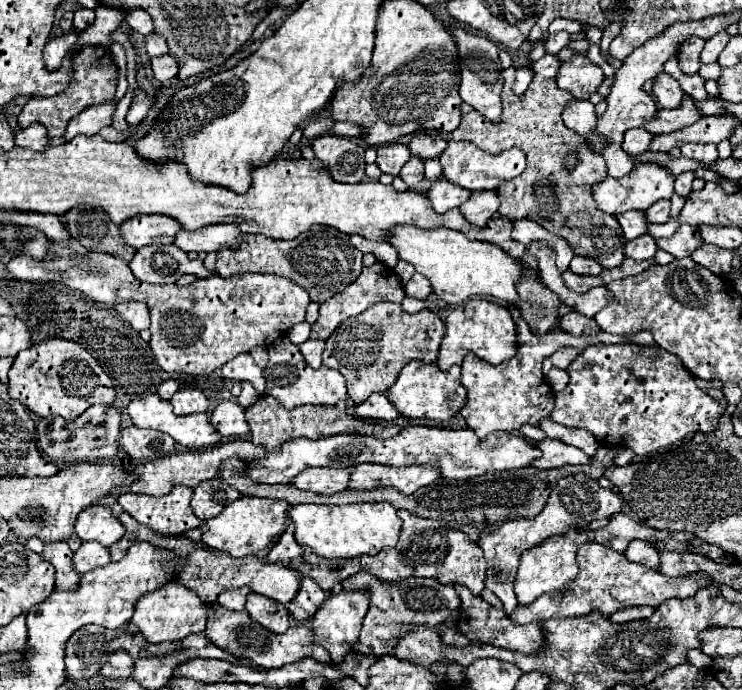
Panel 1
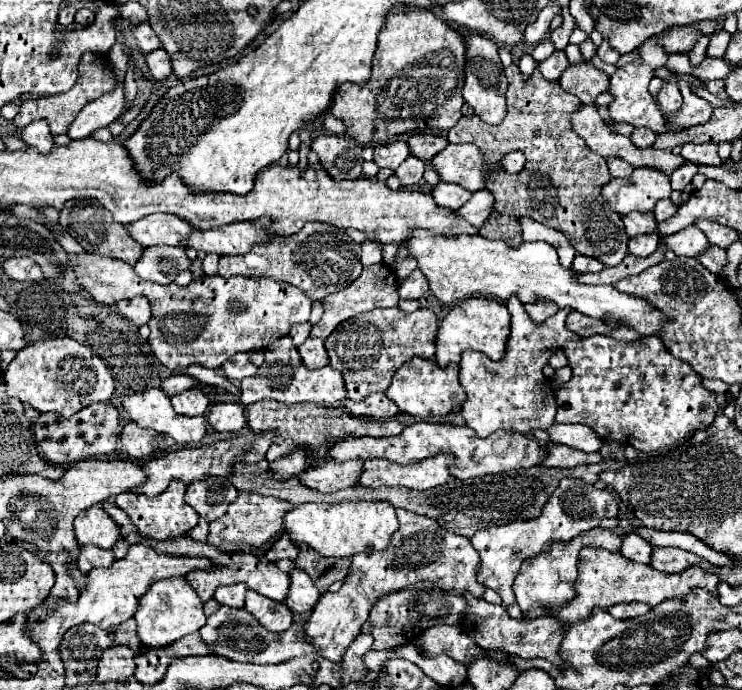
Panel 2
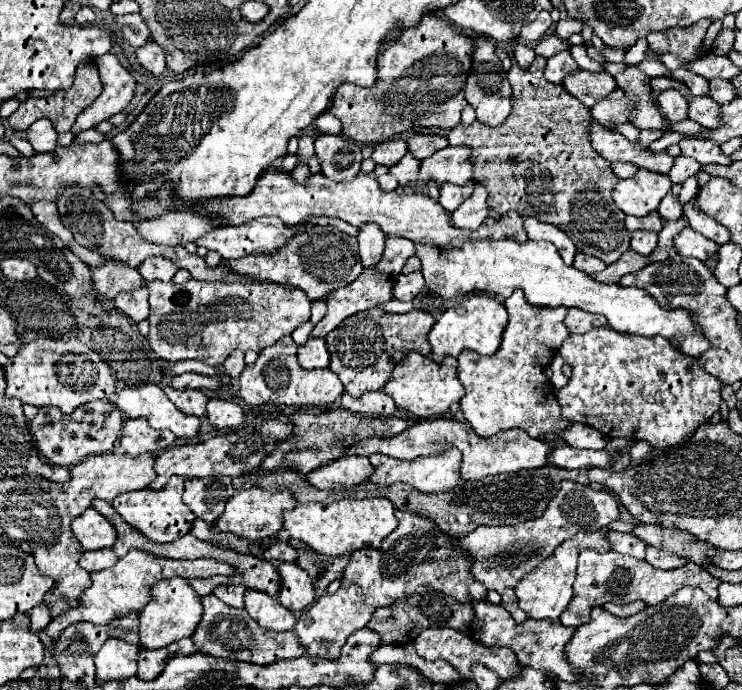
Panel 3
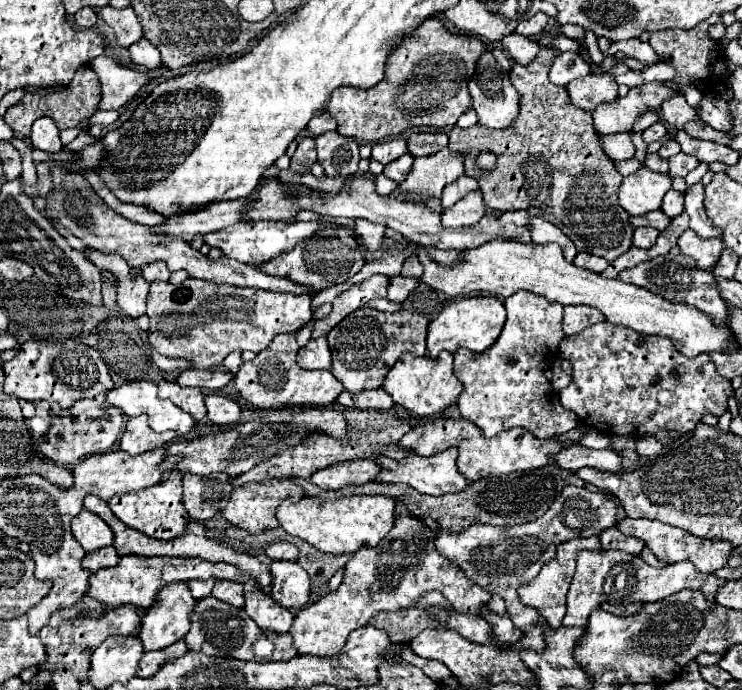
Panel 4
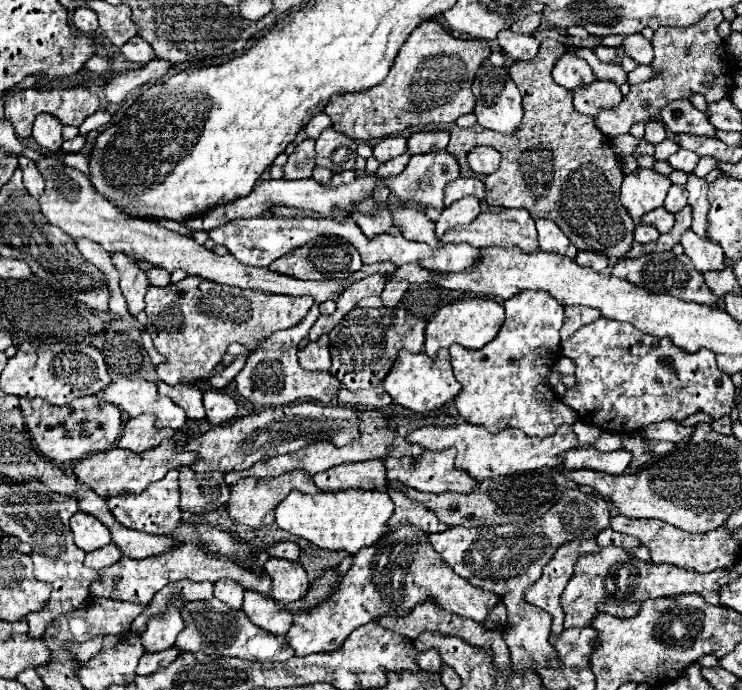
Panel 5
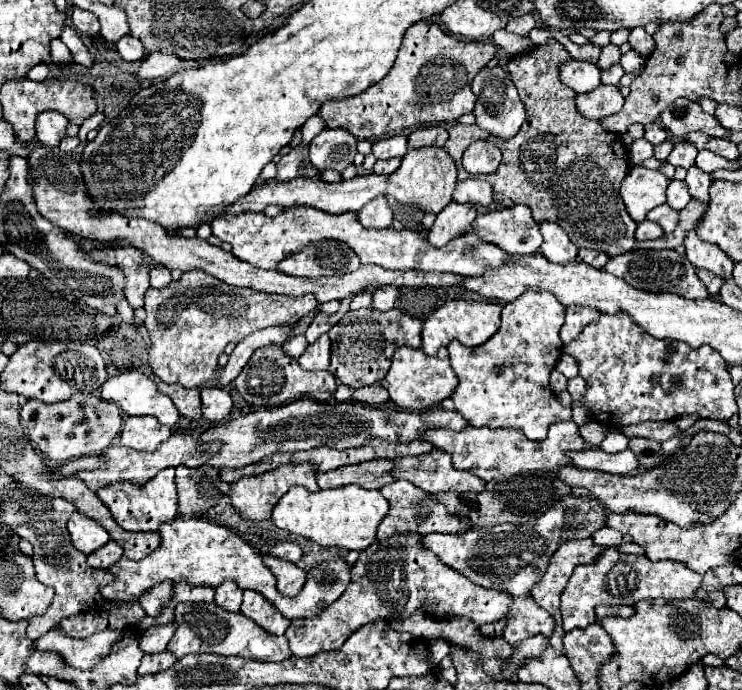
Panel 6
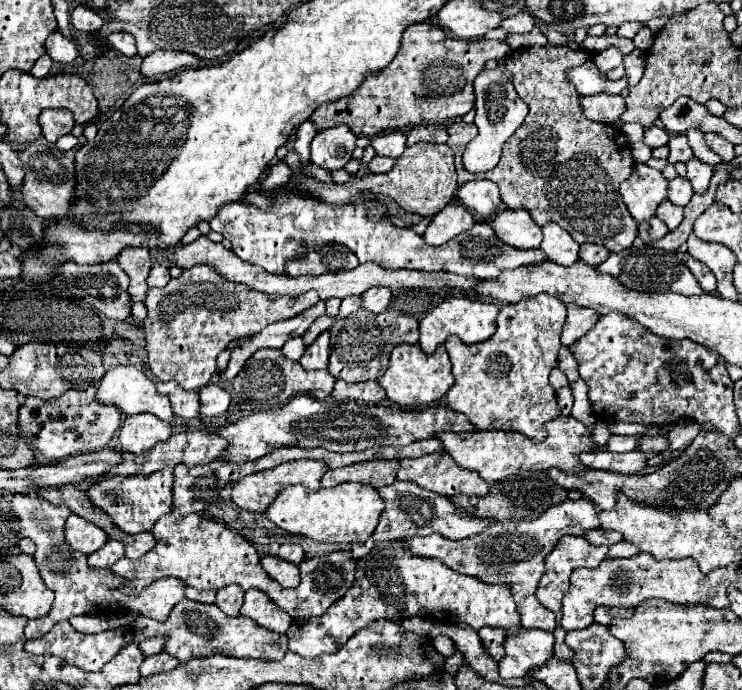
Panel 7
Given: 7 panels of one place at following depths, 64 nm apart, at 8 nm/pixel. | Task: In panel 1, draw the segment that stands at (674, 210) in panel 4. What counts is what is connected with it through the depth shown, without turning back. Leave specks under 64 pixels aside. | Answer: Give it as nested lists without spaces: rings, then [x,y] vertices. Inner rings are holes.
[[[658,200],[658,202],[654,202],[644,214],[646,214],[646,220],[650,224],[662,224],[662,222],[666,222],[668,216],[670,216],[670,200]]]

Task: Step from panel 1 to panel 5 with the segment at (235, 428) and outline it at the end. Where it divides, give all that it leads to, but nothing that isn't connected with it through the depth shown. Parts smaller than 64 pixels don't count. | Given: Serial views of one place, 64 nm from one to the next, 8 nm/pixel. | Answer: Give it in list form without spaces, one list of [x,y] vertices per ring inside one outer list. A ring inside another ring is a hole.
[[[220,390],[204,392],[204,408],[206,408],[206,418],[212,424],[228,422],[228,420],[236,418],[236,412],[238,412],[238,404]]]

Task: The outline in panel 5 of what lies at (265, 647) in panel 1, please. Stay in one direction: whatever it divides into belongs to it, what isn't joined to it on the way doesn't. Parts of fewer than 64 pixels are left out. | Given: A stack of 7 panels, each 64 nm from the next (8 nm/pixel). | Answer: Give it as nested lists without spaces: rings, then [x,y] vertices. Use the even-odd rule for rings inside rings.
[[[212,598],[200,602],[188,602],[182,610],[186,628],[178,634],[176,646],[182,652],[204,652],[216,656],[234,656],[242,660],[258,660],[258,662],[286,662],[294,656],[286,636],[274,636],[256,628],[250,618],[242,610],[232,610],[228,604]]]

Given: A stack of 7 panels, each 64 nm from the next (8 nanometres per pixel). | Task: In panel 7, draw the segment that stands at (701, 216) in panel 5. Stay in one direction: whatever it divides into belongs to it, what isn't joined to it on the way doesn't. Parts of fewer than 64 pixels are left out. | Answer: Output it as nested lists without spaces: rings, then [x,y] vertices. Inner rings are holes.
[[[692,158],[686,166],[688,166],[688,176],[686,176],[686,178],[690,180],[692,190],[694,190],[696,194],[704,194],[706,188],[708,188],[708,184],[710,184],[710,178],[712,178],[714,168],[710,168],[708,164],[702,164],[702,162],[696,160],[696,158]]]

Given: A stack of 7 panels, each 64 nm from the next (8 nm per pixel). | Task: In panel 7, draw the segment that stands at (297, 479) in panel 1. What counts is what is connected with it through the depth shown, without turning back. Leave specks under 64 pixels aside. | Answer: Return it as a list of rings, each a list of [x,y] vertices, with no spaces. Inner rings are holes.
[[[370,460],[370,462],[358,462],[352,466],[328,470],[326,476],[322,476],[322,486],[338,486],[344,482],[360,482],[360,484],[370,484],[374,488],[388,486],[396,480],[400,464],[396,460]]]

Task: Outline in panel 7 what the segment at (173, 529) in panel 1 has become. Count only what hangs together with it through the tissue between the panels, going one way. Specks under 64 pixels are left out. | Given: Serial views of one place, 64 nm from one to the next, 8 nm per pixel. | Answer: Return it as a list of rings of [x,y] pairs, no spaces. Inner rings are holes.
[[[164,468],[160,472],[154,472],[150,476],[110,476],[104,478],[100,484],[94,484],[88,488],[90,500],[102,508],[114,524],[128,532],[128,534],[138,534],[152,530],[156,520],[162,514],[172,512],[172,470],[174,468]]]

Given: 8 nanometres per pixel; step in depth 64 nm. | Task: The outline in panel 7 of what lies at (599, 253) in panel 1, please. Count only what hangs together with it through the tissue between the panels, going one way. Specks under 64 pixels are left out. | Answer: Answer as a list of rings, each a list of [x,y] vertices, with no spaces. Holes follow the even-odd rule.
[[[530,46],[514,50],[506,56],[506,68],[512,72],[512,82],[518,92],[518,96],[528,104],[530,112],[524,120],[524,124],[512,134],[512,138],[504,144],[502,150],[502,162],[486,172],[486,174],[470,174],[462,166],[462,152],[466,144],[474,138],[474,130],[478,130],[474,124],[466,124],[462,120],[448,126],[448,146],[454,152],[456,172],[458,172],[458,184],[464,184],[474,178],[486,178],[500,186],[502,202],[508,208],[526,208],[534,222],[544,226],[548,222],[556,222],[562,226],[578,244],[600,244],[608,252],[622,252],[624,248],[630,248],[638,236],[638,224],[630,216],[626,204],[620,196],[620,184],[632,174],[634,160],[630,154],[630,144],[622,130],[612,128],[610,124],[592,122],[582,114],[580,108],[580,94],[576,88],[566,80],[566,70],[576,64],[586,64],[590,58],[588,52],[572,52],[568,46]]]

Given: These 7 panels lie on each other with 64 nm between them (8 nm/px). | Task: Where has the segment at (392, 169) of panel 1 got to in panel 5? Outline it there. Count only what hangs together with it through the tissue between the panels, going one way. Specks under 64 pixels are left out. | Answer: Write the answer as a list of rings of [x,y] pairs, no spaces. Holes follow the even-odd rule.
[[[392,136],[392,138],[384,138],[374,146],[374,158],[378,162],[386,162],[392,160],[400,154],[406,152],[406,138],[402,136]]]

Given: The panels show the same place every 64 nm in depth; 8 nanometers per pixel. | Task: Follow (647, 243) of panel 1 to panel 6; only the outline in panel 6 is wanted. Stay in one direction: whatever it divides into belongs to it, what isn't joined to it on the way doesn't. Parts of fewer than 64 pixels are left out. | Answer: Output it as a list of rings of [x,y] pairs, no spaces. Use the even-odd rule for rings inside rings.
[[[650,220],[640,222],[638,228],[636,228],[636,240],[656,240],[656,238],[660,238],[662,234],[664,234],[662,228],[660,228],[658,224],[650,222]]]

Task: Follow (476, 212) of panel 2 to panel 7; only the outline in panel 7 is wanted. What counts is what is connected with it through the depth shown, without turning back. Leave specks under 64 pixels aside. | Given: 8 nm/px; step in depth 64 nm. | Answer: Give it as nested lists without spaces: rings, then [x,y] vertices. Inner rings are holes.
[[[450,202],[446,208],[442,208],[422,234],[424,242],[430,246],[442,246],[448,240],[456,238],[458,234],[466,232],[470,226],[476,224],[476,218],[470,210],[466,210],[458,202]]]

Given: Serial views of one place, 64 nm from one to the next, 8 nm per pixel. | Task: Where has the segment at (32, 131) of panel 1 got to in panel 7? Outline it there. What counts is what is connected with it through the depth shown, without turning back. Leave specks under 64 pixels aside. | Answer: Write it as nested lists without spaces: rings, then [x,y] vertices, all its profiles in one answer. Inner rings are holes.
[[[44,110],[38,118],[38,124],[42,128],[42,136],[48,142],[56,142],[60,136],[72,130],[74,118],[68,110]]]

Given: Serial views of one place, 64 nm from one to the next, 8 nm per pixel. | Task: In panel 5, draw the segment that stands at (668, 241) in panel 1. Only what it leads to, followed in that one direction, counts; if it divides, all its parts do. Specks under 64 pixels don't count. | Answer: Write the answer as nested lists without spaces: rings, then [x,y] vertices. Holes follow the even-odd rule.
[[[688,230],[680,238],[680,244],[684,248],[684,254],[690,256],[690,260],[694,262],[694,268],[698,272],[724,270],[724,252],[722,252],[720,244],[714,244],[712,240],[702,238],[702,236],[694,234],[692,230]]]

